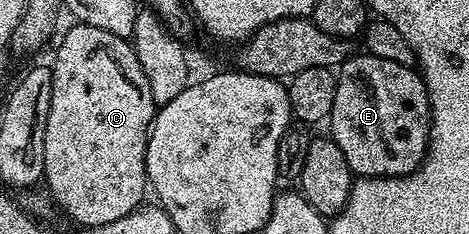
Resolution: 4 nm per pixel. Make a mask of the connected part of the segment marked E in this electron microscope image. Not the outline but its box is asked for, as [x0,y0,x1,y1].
[329,52,431,178]

